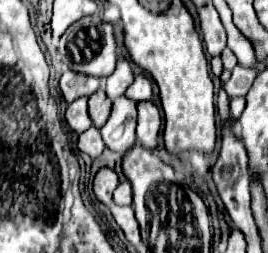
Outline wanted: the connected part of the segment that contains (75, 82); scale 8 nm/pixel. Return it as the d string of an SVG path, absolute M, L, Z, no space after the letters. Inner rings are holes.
M73 70L63 72L61 82L59 82L63 98L67 102L73 102L79 96L91 96L99 88L99 84L101 84L99 78L85 76L85 74L79 74L79 72L73 72Z

